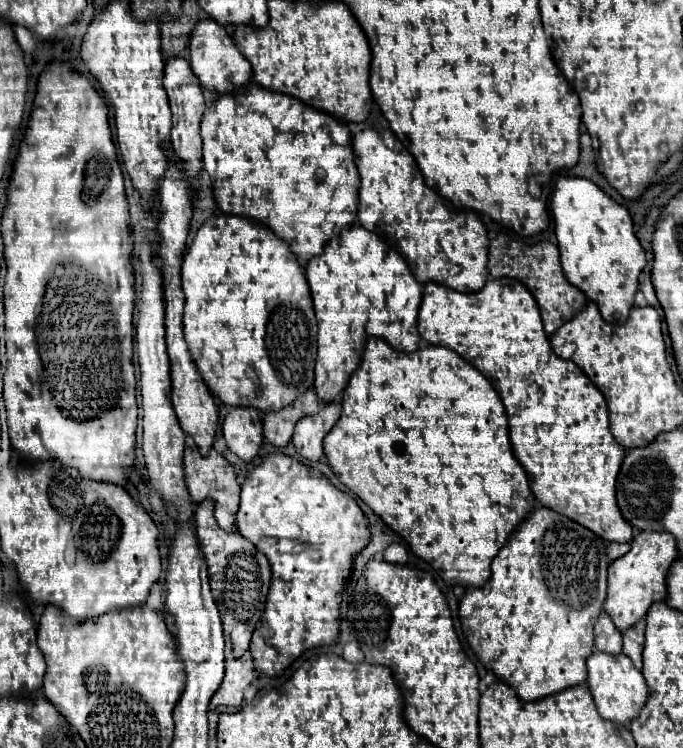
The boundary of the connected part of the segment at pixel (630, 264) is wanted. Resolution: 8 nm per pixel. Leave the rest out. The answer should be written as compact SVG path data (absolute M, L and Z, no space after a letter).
M562 176L556 180L550 208L556 224L556 238L564 276L572 286L582 290L594 304L598 304L598 310L608 324L624 324L634 306L634 296L638 292L638 276L646 266L646 254L638 238L634 236L630 212L624 206L616 204L608 194L604 194L594 182L570 176Z

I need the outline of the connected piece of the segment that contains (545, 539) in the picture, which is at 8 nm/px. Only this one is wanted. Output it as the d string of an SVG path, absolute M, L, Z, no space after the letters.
M544 506L536 508L494 558L490 580L482 588L468 588L460 600L460 624L474 656L524 702L584 684L586 658L594 648L594 624L606 596L608 564L602 538Z

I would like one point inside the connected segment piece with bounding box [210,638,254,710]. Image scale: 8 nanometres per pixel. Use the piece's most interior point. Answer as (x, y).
(239, 671)

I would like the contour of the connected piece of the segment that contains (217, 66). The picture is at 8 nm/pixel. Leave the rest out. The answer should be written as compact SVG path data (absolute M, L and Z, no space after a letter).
M206 18L196 24L196 30L190 36L190 68L196 74L202 88L214 94L232 94L236 90L246 88L252 82L250 62L238 52L236 44L228 36L226 28L218 22Z

